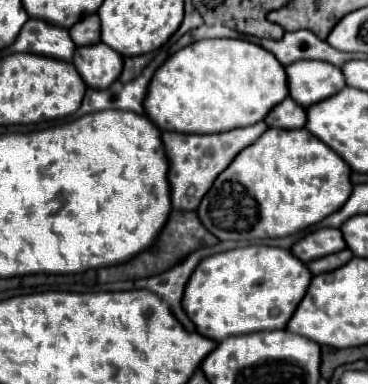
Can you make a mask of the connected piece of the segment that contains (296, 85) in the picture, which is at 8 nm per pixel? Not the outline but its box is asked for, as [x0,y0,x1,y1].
[285,60,345,108]

